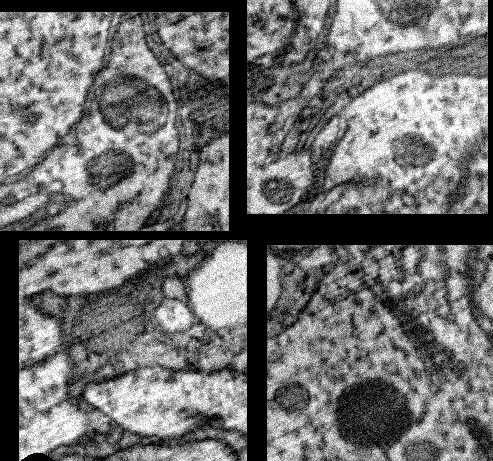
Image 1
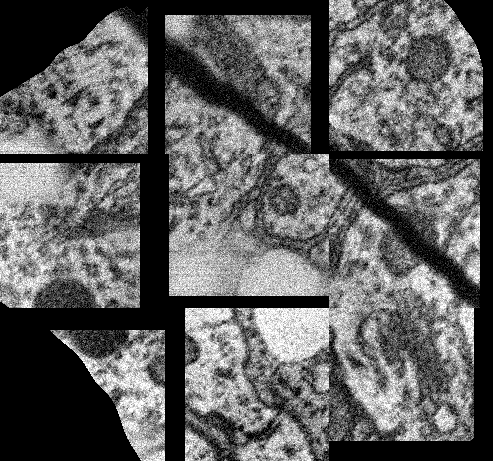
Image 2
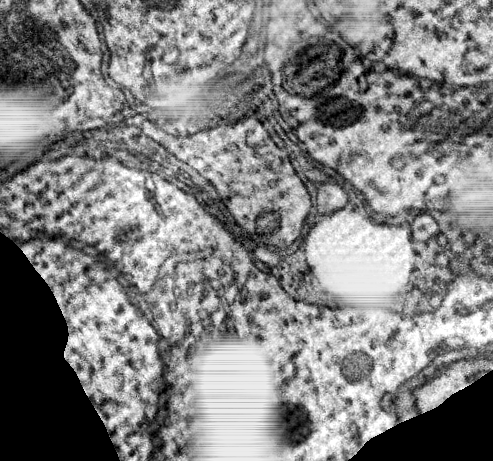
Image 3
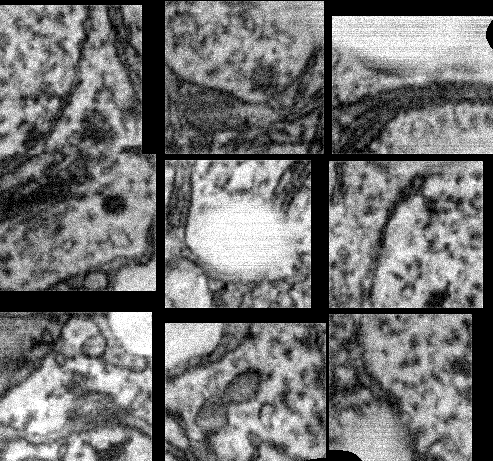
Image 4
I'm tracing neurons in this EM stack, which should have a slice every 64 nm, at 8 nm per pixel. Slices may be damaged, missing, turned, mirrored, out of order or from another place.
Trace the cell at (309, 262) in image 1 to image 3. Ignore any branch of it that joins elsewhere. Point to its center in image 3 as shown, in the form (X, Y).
(268, 258)

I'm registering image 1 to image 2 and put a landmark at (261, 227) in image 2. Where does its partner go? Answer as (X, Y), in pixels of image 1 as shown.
(302, 254)

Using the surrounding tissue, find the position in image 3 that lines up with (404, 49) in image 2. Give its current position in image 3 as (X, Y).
(143, 10)

